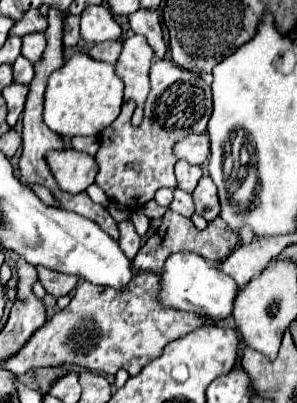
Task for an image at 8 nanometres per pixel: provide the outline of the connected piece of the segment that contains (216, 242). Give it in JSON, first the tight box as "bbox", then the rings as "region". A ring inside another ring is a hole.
{"bbox":[132,210,238,274],"region":[[[166,210],[166,214],[162,216],[162,224],[156,230],[156,234],[152,234],[144,246],[140,248],[140,252],[136,254],[136,258],[132,260],[132,266],[140,272],[154,272],[160,274],[162,266],[166,262],[166,258],[174,252],[196,252],[200,254],[204,260],[208,262],[220,262],[222,258],[226,258],[238,244],[238,234],[228,230],[228,226],[222,222],[222,218],[214,218],[204,230],[198,230],[190,218],[180,216],[172,210]]]}

